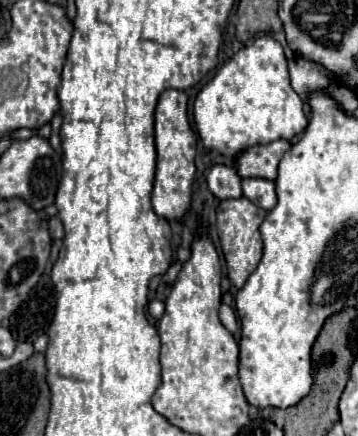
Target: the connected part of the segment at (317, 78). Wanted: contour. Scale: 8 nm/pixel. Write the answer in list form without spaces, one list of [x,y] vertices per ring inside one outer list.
[[[290,58],[288,60],[288,70],[290,70],[292,88],[302,98],[316,88],[326,88],[330,84],[328,76],[332,76],[324,66],[320,66],[316,62],[310,62],[310,60],[302,60],[302,58]]]

